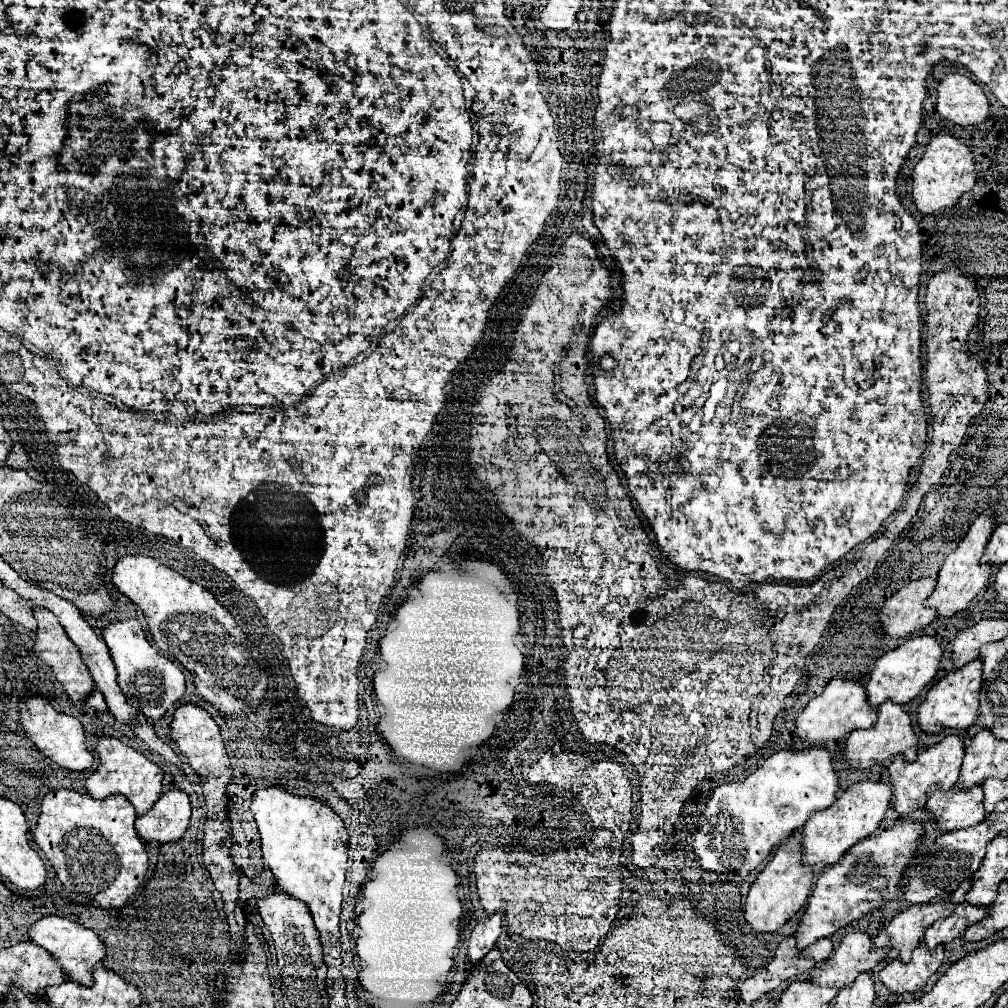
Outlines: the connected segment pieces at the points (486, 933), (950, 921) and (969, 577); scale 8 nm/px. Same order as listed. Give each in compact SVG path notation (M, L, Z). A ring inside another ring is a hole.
M491 914L483 922L479 922L469 938L469 958L477 964L495 944L503 932L503 914Z
M959 902L949 916L937 920L925 932L923 940L933 950L937 944L945 944L945 942L951 942L953 938L963 936L965 930L977 920L981 920L985 914L987 914L987 906L973 906L969 902Z
M993 506L985 508L983 512L977 514L977 518L973 520L973 524L967 528L965 536L961 538L961 542L955 546L955 550L945 558L939 576L937 576L937 586L933 590L933 594L925 600L927 606L935 608L939 612L939 618L949 618L959 610L965 610L969 606L969 602L985 590L989 578L991 578L991 566L989 564L981 564L981 556L985 550L985 544L995 528L995 510Z

